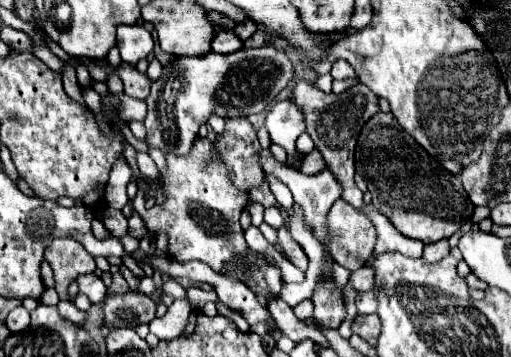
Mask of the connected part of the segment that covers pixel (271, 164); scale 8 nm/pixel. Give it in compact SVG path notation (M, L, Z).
M261 150L261 164L263 164L263 170L265 172L273 172L293 194L293 200L297 206L301 206L301 212L305 216L305 222L311 226L311 232L313 236L319 240L319 244L323 246L323 252L325 252L325 258L331 262L331 254L329 254L329 248L327 248L327 240L329 240L329 228L327 228L327 214L333 206L335 200L341 198L341 192L343 192L343 186L341 182L333 176L333 172L329 168L325 168L323 172L317 172L317 174L303 174L299 170L293 170L291 166L283 166L279 164L269 150Z

